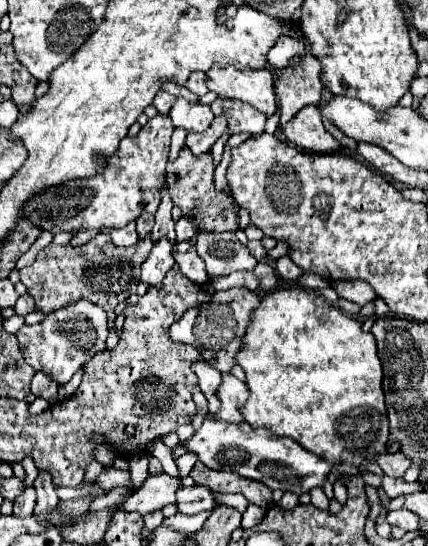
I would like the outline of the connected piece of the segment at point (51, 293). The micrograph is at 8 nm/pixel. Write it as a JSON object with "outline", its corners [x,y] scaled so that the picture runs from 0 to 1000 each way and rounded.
{"outline":[[[229,429],[220,440],[187,454],[117,447],[93,458],[75,487],[47,495],[47,513],[65,527],[65,538],[79,546],[84,568],[98,568],[103,575],[164,560],[182,549],[206,549],[252,571],[266,568],[276,553],[318,535],[327,516],[327,487],[346,473],[350,458],[350,432],[304,454],[271,454],[252,429]]]}

